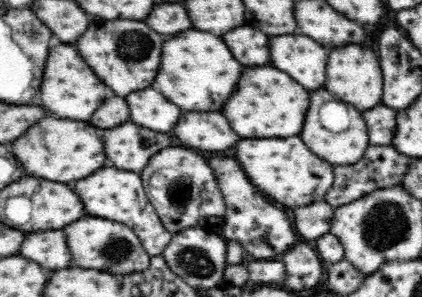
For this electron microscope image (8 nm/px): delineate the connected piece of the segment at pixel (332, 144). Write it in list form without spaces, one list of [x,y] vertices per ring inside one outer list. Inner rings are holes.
[[[316,90],[316,92],[310,94],[310,108],[308,108],[308,114],[306,114],[306,120],[304,120],[304,128],[302,128],[302,132],[300,132],[300,138],[304,140],[304,144],[306,144],[314,154],[333,166],[354,164],[362,158],[365,150],[370,145],[366,123],[362,120],[361,111],[350,107],[350,126],[348,126],[346,130],[342,130],[342,132],[330,132],[330,130],[326,130],[326,128],[320,124],[320,120],[318,120],[318,110],[320,110],[320,106],[322,106],[324,102],[330,102],[330,100],[334,100],[334,98],[332,98],[332,94],[330,94],[328,90]]]

